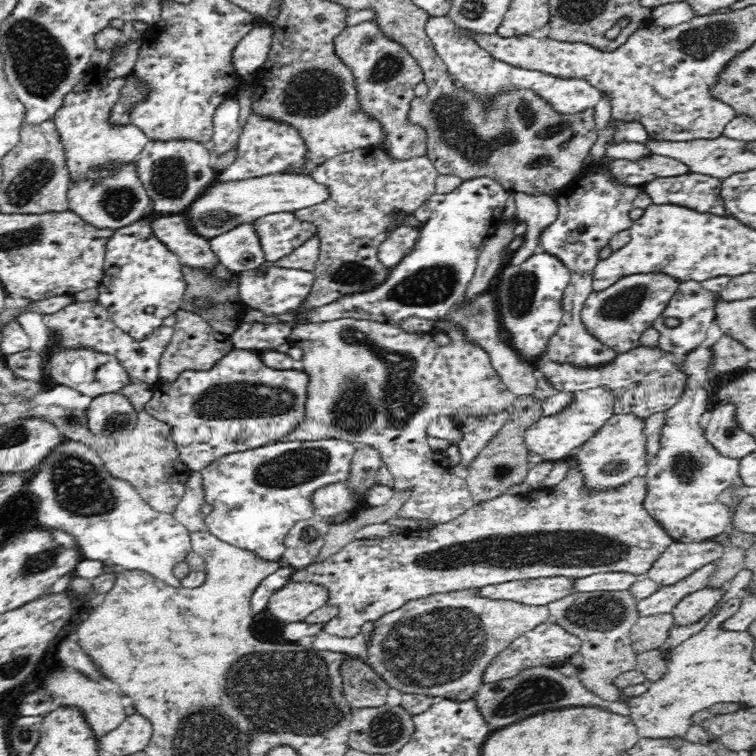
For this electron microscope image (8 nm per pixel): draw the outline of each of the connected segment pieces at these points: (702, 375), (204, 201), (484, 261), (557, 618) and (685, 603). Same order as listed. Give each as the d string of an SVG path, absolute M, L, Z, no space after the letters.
M700 346L688 353L682 362L682 373L688 377L682 398L670 410L666 410L666 420L661 427L660 449L655 457L649 458L643 477L646 480L647 493L644 508L654 520L679 543L703 543L712 541L715 535L727 532L733 524L734 509L721 502L721 495L733 491L733 502L741 502L748 496L748 490L739 476L739 459L722 456L714 445L706 439L704 429L700 427L701 417L715 405L712 403L712 390L708 386L716 382L719 374L711 372L715 354L711 347Z
M266 174L248 180L213 181L184 211L192 231L204 239L220 236L235 226L252 223L276 212L291 212L326 202L330 189L315 181L310 174Z
M510 218L508 222L503 222L496 229L492 238L486 240L477 257L477 267L469 287L466 289L464 301L472 300L472 298L480 296L482 292L489 290L492 278L498 274L500 268L503 268L502 258L504 258L506 248L515 238L514 228L518 222L516 218Z
M573 592L546 606L553 622L581 640L579 652L583 661L577 672L580 682L602 700L618 700L621 689L613 688L612 680L622 672L634 670L638 664L637 652L632 648L630 640L630 630L639 618L636 598L632 592Z
M726 586L714 588L706 587L684 596L678 604L672 608L675 626L690 626L705 618L712 608L720 602L724 596Z

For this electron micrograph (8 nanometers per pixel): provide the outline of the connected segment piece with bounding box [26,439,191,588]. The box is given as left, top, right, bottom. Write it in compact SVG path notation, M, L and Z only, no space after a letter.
M70 439L62 441L53 452L50 452L38 469L36 476L26 487L39 500L37 508L39 525L36 528L64 530L72 534L75 546L86 559L118 565L126 570L144 571L168 586L182 587L180 579L174 576L172 570L178 562L184 562L184 558L191 550L191 542L188 529L174 519L174 515L154 510L132 484L112 476L96 452L81 441Z

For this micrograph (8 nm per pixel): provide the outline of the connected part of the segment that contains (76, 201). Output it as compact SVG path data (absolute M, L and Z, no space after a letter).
M130 161L114 167L107 177L96 180L84 179L72 183L67 190L69 209L78 213L82 220L96 228L114 230L152 215L154 203L140 182L136 168L138 168L136 162Z

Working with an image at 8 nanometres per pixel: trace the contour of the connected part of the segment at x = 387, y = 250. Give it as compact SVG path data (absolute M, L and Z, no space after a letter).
M398 226L390 236L380 244L378 259L387 267L396 266L404 256L408 256L414 250L414 244L418 240L418 227Z

